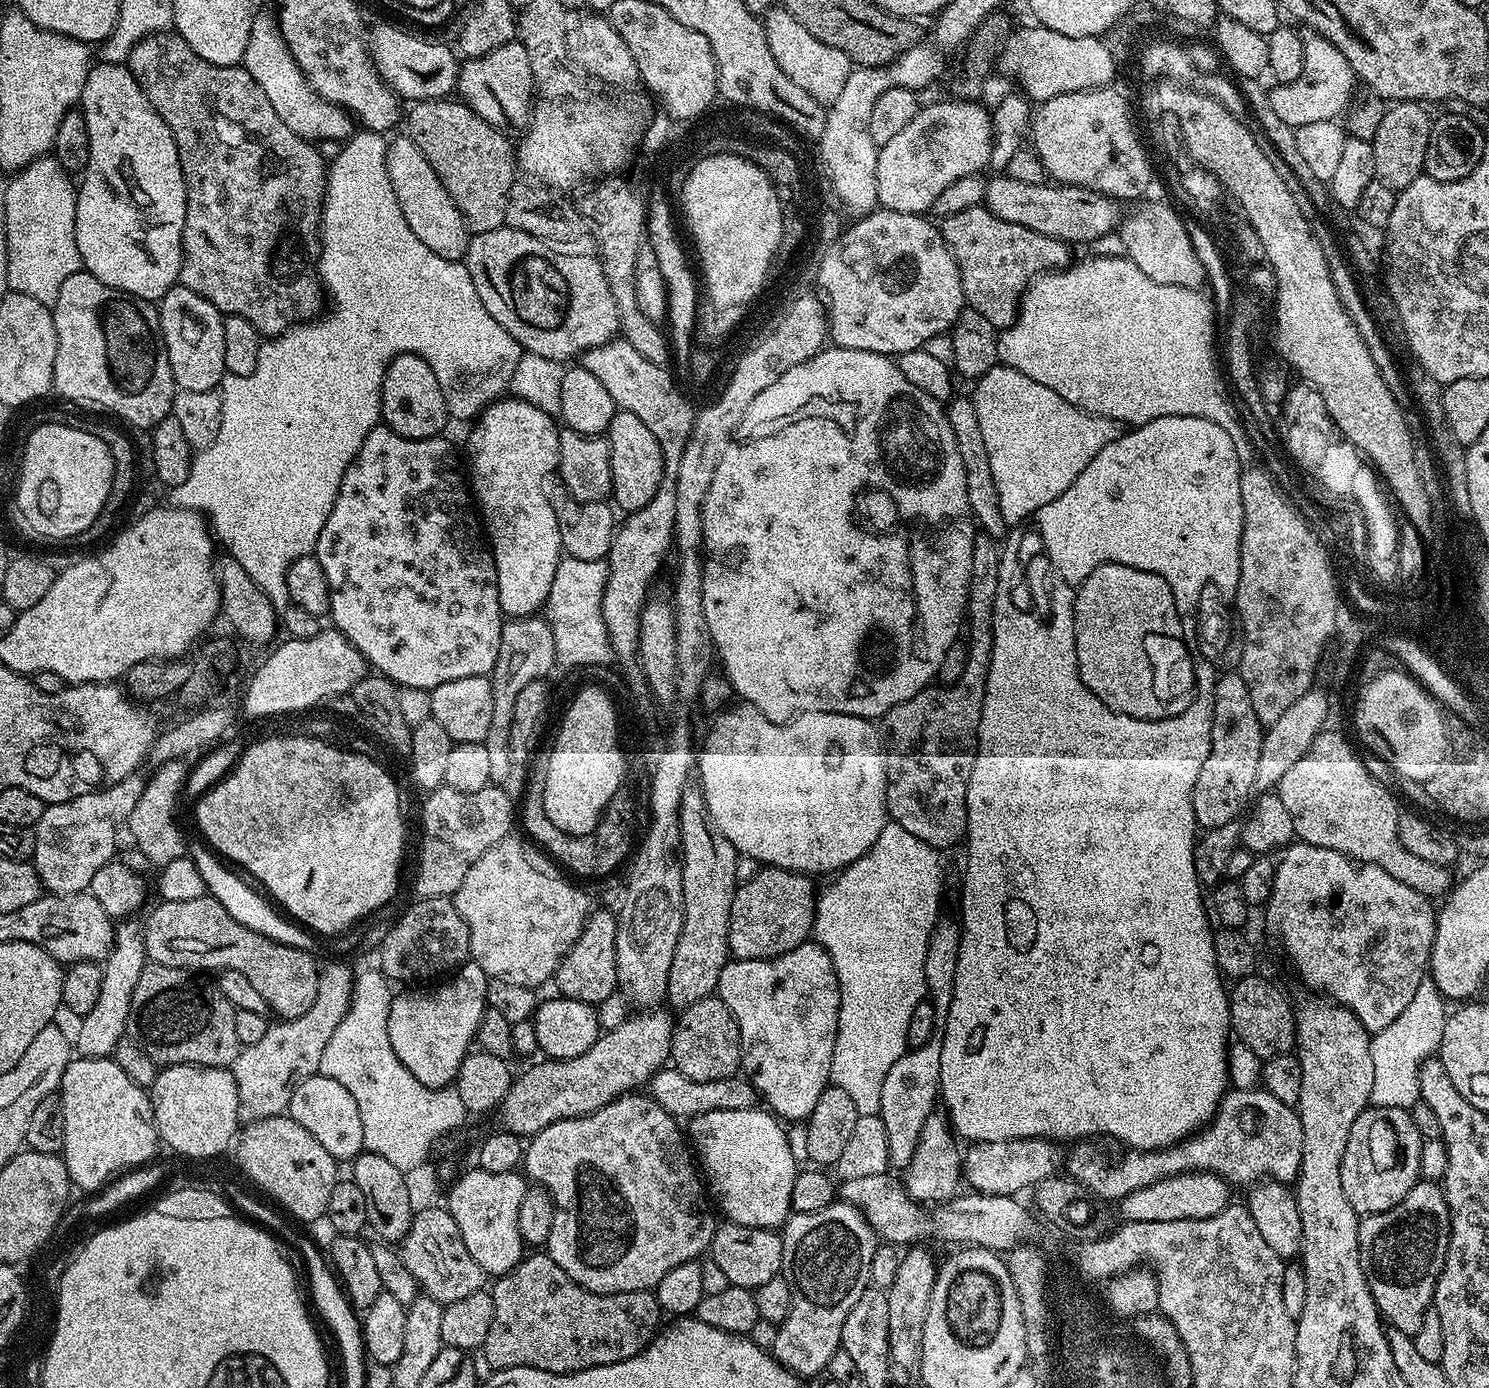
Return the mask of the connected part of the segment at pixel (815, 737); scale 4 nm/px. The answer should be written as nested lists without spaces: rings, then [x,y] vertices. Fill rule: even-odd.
[[[740,702],[737,705],[737,708],[729,707],[727,710],[721,711],[713,719],[717,720],[713,722],[712,729],[709,730],[708,738],[704,742],[704,750],[703,752],[701,750],[698,758],[698,776],[700,772],[700,786],[704,790],[702,799],[713,828],[735,846],[740,856],[754,858],[757,865],[785,868],[813,878],[824,876],[827,872],[839,873],[850,867],[858,858],[862,858],[862,854],[866,854],[872,849],[874,842],[878,842],[878,834],[882,834],[884,827],[890,823],[886,754],[884,753],[881,729],[871,720],[837,712],[807,712],[786,724],[775,724],[753,704]]]

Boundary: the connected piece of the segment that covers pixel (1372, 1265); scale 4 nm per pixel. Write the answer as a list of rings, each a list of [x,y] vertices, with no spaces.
[[[1417,1182],[1400,1204],[1361,1219],[1360,1261],[1370,1294],[1376,1299],[1381,1317],[1402,1334],[1412,1337],[1422,1326],[1425,1312],[1433,1307],[1432,1295],[1444,1269],[1451,1233],[1444,1189],[1436,1182]]]

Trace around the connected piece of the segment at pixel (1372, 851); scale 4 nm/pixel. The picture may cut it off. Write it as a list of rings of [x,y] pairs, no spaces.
[[[1325,730],[1314,738],[1310,750],[1299,762],[1294,762],[1290,770],[1278,785],[1278,795],[1282,798],[1282,806],[1286,806],[1290,814],[1290,822],[1294,822],[1296,836],[1305,844],[1326,846],[1326,850],[1338,850],[1338,854],[1346,854],[1350,859],[1361,864],[1373,864],[1386,874],[1398,878],[1398,882],[1406,882],[1410,890],[1418,890],[1418,894],[1429,898],[1447,897],[1453,887],[1454,879],[1447,867],[1434,862],[1426,862],[1426,858],[1417,858],[1402,846],[1402,838],[1398,838],[1396,818],[1398,807],[1396,800],[1368,773],[1360,756],[1344,741],[1340,732]]]

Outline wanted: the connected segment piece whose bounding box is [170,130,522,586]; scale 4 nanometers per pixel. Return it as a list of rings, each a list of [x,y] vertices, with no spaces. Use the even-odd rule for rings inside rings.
[[[357,131],[347,140],[324,139],[317,143],[319,153],[328,164],[328,191],[324,193],[324,214],[320,221],[320,259],[318,275],[326,293],[327,308],[323,314],[311,320],[297,322],[280,336],[265,339],[258,350],[258,366],[254,366],[254,374],[245,376],[225,375],[218,389],[222,398],[222,426],[218,426],[218,438],[210,442],[210,446],[199,449],[193,455],[190,466],[190,478],[182,482],[182,486],[171,489],[171,503],[177,508],[194,510],[208,521],[208,527],[215,539],[224,543],[224,548],[231,559],[237,560],[246,574],[257,586],[264,584],[264,540],[315,540],[322,534],[322,526],[326,526],[326,518],[330,518],[330,510],[336,501],[342,478],[350,466],[350,462],[358,454],[366,434],[381,423],[380,395],[386,362],[409,352],[421,356],[434,370],[438,378],[438,386],[442,386],[442,394],[446,398],[446,406],[451,419],[472,422],[494,400],[499,400],[509,391],[514,378],[514,366],[518,366],[522,349],[520,343],[494,318],[490,318],[490,310],[482,306],[482,298],[478,298],[478,290],[474,290],[474,282],[468,273],[467,263],[459,260],[438,258],[430,246],[426,246],[410,230],[406,217],[402,215],[402,206],[398,206],[398,197],[394,194],[394,186],[390,186],[390,174],[386,174],[386,150],[389,137],[382,132]]]

